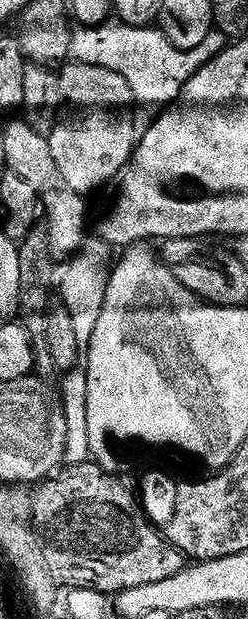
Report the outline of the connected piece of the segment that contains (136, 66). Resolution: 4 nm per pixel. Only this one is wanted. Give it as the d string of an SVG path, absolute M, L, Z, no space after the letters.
M108 23L97 27L89 27L88 29L82 27L72 28L70 60L81 65L100 65L109 71L117 71L125 79L125 83L129 83L135 100L140 106L143 104L171 107L178 102L179 97L183 94L185 83L189 83L189 79L193 79L193 75L197 75L197 71L201 71L201 67L205 67L216 55L222 53L228 44L229 39L224 33L213 31L205 39L205 43L201 43L201 47L178 49L173 47L173 43L169 43L167 36L158 27Z

